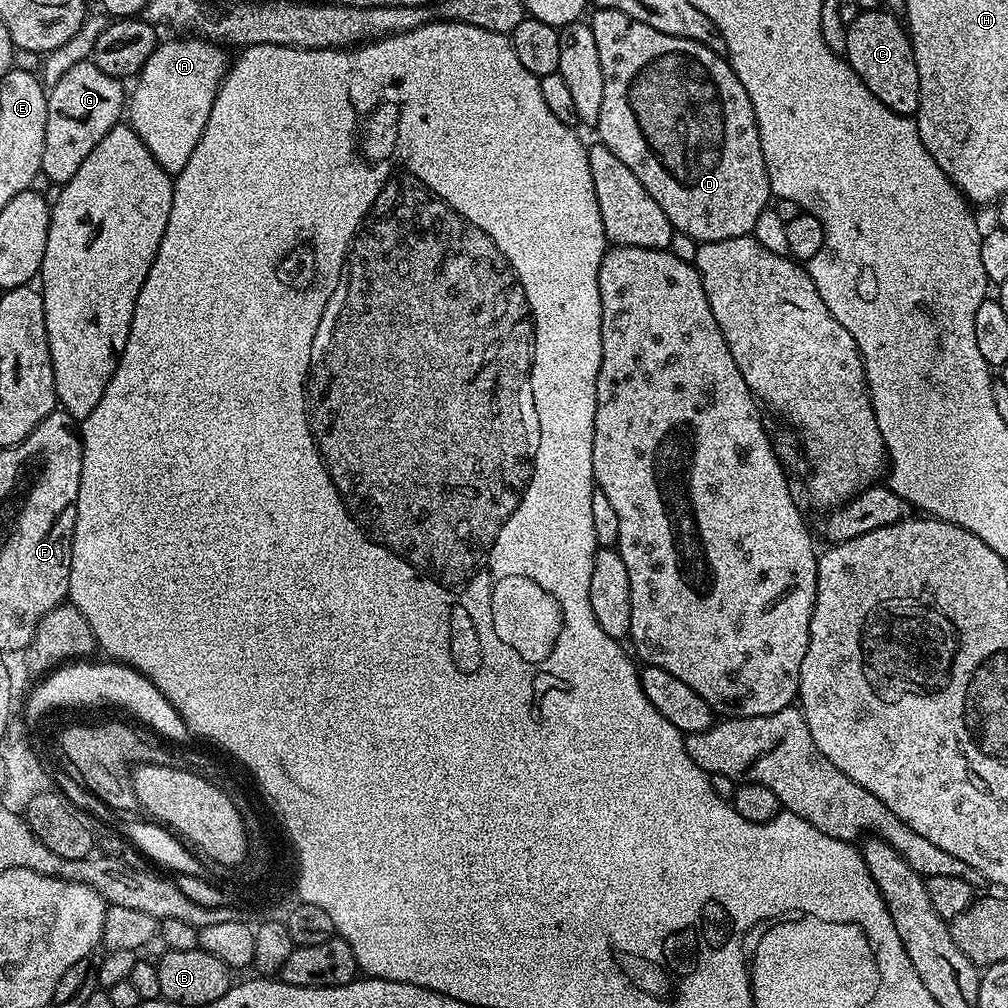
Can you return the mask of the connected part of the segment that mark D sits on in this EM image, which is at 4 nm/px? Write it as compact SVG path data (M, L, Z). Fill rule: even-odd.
M596 8L593 13L590 23L594 30L594 43L598 45L598 62L602 62L602 114L598 114L598 122L594 126L595 131L600 131L599 143L605 144L629 170L634 170L634 178L638 178L638 182L646 186L646 194L650 194L650 198L662 206L662 214L670 218L675 231L690 234L690 238L697 242L722 242L726 238L753 235L757 231L756 223L769 207L773 194L770 178L766 174L766 162L762 158L762 142L758 122L754 118L754 106L750 106L750 94L746 94L746 86L738 82L738 74L734 74L732 65L721 53L710 50L705 44L662 34L662 30L646 26L646 22L638 22L638 18L622 14L622 10Z

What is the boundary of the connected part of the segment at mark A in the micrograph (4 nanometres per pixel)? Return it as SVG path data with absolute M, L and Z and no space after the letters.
M208 38L199 39L157 43L154 54L146 58L146 66L142 66L139 76L135 77L136 89L133 92L131 89L130 103L126 108L127 123L138 134L138 138L142 138L146 150L154 154L154 162L158 162L158 166L170 174L182 171L186 162L190 162L190 154L194 154L194 146L198 146L198 138L202 138L206 130L210 110L214 110L214 98L224 80L224 73L230 67L229 57L224 57L225 49L219 43Z

